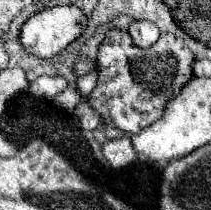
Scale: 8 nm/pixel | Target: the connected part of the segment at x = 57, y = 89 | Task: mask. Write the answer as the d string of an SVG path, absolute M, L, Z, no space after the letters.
M42 75L42 77L38 77L36 81L30 83L30 93L32 93L36 99L46 99L46 101L50 101L50 99L56 97L58 93L62 93L66 87L68 87L68 83L66 83L64 77L60 77L60 75L54 75L54 77Z

